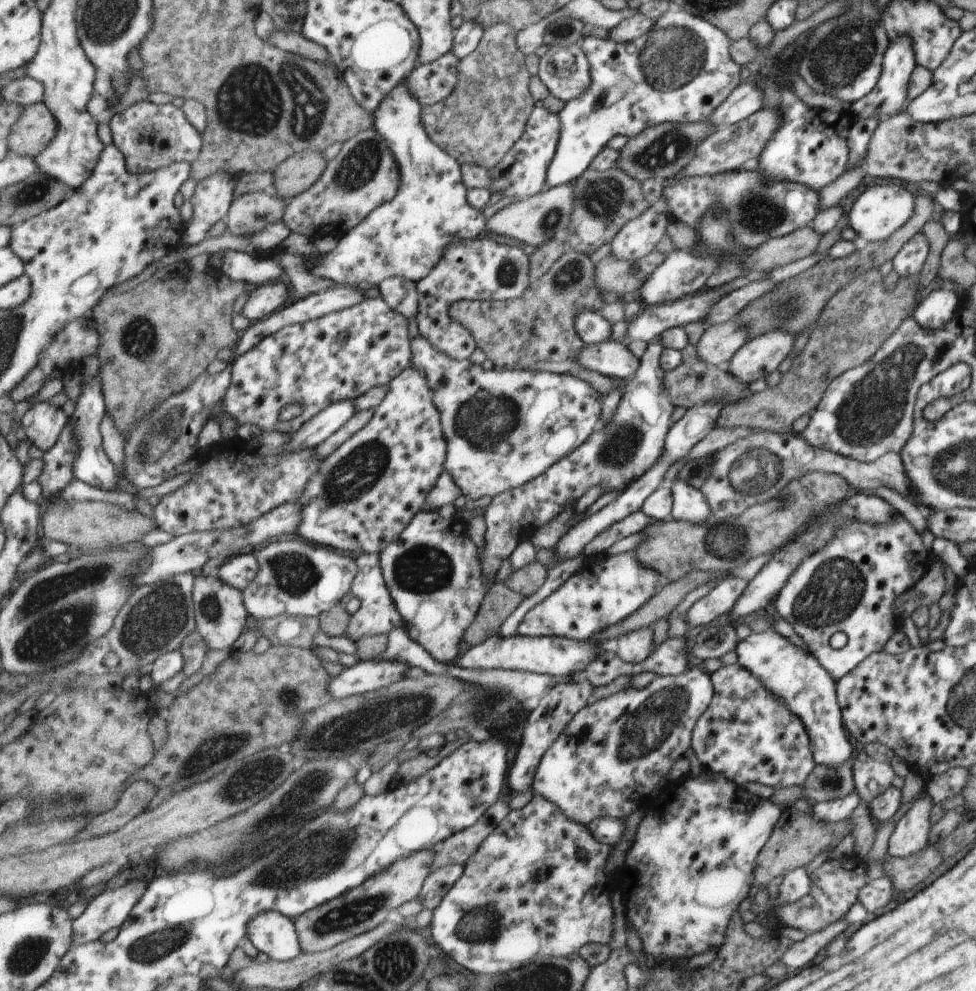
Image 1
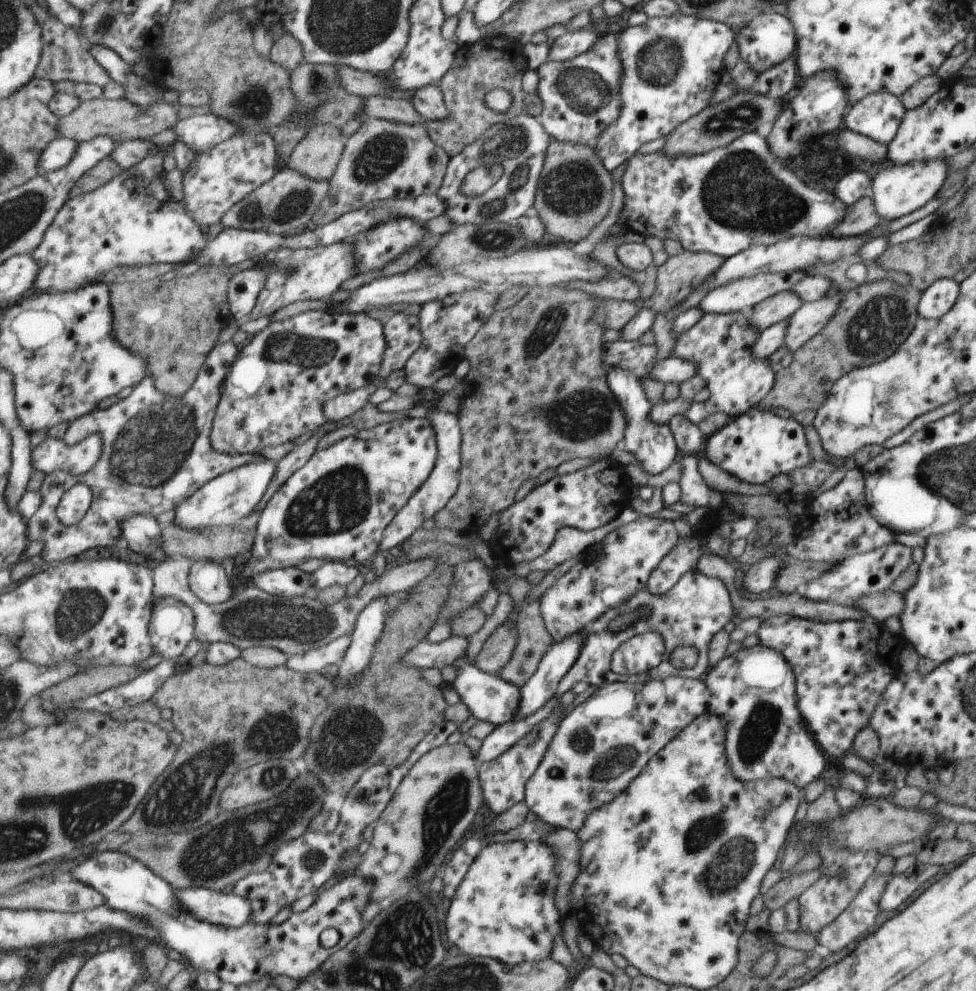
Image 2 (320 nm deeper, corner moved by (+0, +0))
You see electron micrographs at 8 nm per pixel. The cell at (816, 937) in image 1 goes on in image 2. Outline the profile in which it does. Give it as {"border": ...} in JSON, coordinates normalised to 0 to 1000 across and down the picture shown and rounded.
{"border":[[[897,879],[893,881],[869,916],[834,945],[839,960],[847,962],[862,959],[892,936],[899,924],[899,910],[909,892],[908,888],[905,882]]]}

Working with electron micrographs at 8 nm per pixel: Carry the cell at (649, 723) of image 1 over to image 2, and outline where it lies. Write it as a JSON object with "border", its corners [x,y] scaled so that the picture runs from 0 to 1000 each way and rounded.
{"border":[[[683,682],[667,685],[658,691],[644,691],[638,686],[614,693],[575,726],[567,746],[539,794],[538,809],[551,826],[584,840],[593,840],[608,817],[624,811],[660,777],[669,761],[673,761],[708,727],[722,719],[726,698],[717,685]]]}

